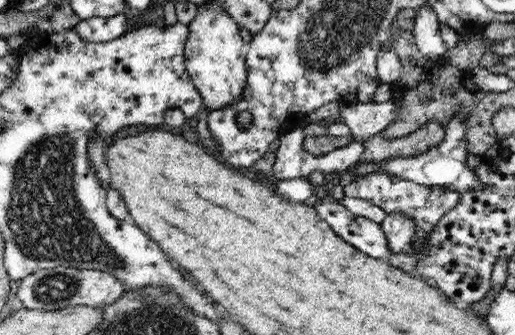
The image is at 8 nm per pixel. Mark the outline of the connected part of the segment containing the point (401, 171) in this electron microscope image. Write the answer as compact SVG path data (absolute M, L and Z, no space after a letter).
M455 117L448 123L447 129L445 129L445 141L441 141L435 147L431 147L423 155L406 158L394 157L380 162L373 162L370 158L365 157L356 166L353 165L352 172L356 177L365 178L369 173L375 173L375 171L381 171L382 169L385 173L418 183L425 189L433 185L442 185L461 194L466 189L473 188L475 184L478 184L478 177L474 174L473 167L466 163L469 151L466 147L465 136L466 122L462 121L461 117Z

